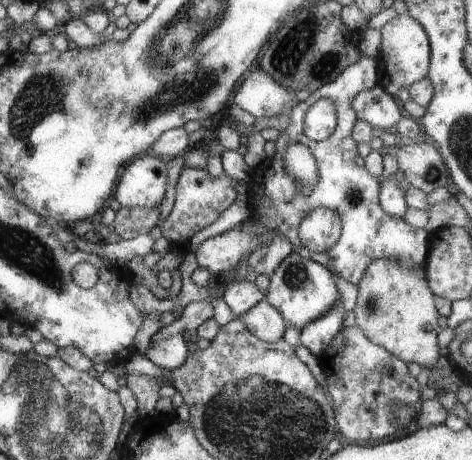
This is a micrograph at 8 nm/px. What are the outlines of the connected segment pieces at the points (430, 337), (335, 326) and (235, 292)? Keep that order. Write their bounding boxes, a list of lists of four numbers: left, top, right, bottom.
[[353,259,442,372],[301,299,344,358],[221,281,265,319]]

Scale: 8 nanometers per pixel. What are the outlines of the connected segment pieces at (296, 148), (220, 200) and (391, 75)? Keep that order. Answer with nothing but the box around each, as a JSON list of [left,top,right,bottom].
[[285,143,318,187],[161,166,238,253],[377,15,430,97]]

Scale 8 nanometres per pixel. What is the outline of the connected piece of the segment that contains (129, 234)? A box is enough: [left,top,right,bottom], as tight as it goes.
[112,207,159,240]

